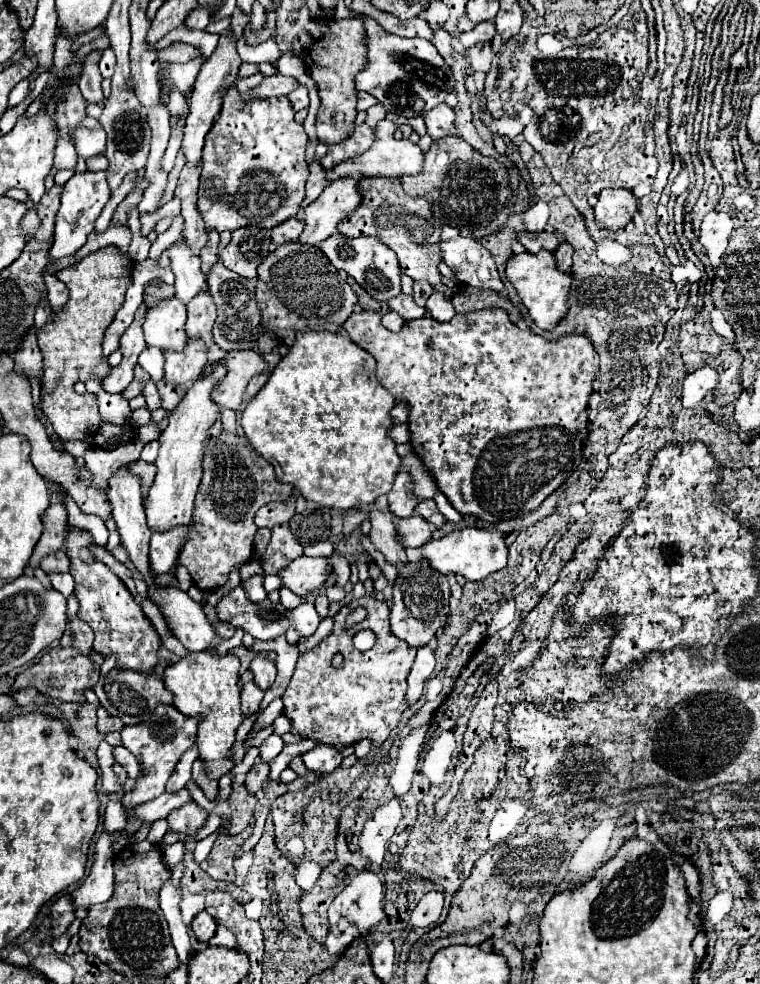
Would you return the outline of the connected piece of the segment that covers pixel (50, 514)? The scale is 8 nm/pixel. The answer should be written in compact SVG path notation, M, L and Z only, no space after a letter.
M50 491L50 507L44 511L44 533L40 541L36 543L36 549L30 557L30 567L38 567L40 559L48 553L56 553L64 545L66 531L68 531L68 521L66 521L66 507L64 507L64 497Z

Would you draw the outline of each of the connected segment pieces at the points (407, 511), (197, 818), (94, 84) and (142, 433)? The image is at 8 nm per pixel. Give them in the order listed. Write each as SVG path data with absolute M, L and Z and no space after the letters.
M400 471L396 475L392 491L388 493L388 505L396 517L410 517L414 513L414 509L418 505L418 497L414 497L414 493L412 493L412 483L410 483L408 473Z
M188 801L188 805L174 809L166 817L166 821L168 821L170 831L186 833L186 837L194 837L194 833L204 825L206 817L208 817L208 813L202 807L198 807L196 801Z
M92 51L92 61L84 65L78 81L78 87L88 103L102 104L106 100L101 87L102 75L98 69L98 61L102 51Z
M151 418L146 425L138 427L137 437L146 444L149 441L157 439L160 433L156 421Z

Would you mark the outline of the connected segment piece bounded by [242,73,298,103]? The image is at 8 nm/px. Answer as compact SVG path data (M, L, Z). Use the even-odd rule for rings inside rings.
M280 73L264 77L262 83L254 89L250 89L248 93L242 93L242 101L248 103L252 99L270 99L270 97L278 97L278 95L288 95L290 91L294 91L298 87L298 81L294 77L284 77Z

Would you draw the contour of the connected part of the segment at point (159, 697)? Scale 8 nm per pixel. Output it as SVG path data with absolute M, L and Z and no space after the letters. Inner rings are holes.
M112 669L106 677L100 677L100 681L94 687L94 693L100 701L100 705L114 717L120 717L124 725L138 725L148 721L148 715L154 713L154 707L162 703L172 703L172 693L164 687L162 677L152 673L152 677L144 673L136 673L132 669Z

